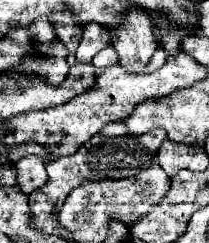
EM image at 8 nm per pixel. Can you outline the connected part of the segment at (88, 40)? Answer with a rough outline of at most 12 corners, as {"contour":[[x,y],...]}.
{"contour":[[86,24],[76,50],[78,62],[90,62],[112,44],[104,26]]}

